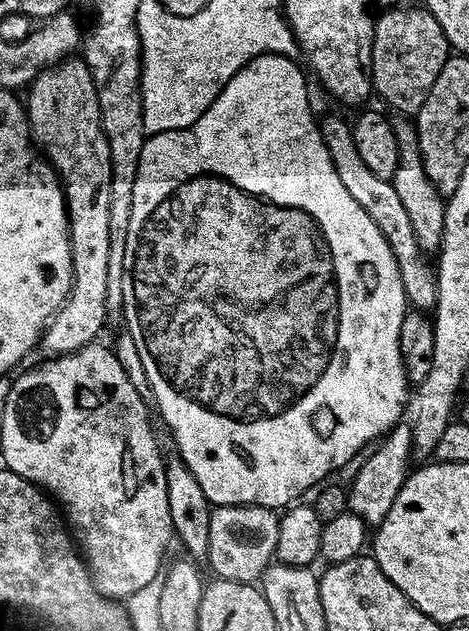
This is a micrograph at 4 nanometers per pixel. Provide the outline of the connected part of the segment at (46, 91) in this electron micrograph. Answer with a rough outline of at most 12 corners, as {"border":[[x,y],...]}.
{"border":[[85,59],[43,68],[30,135],[70,220],[70,296],[40,348],[79,352],[108,320],[108,190]]}

